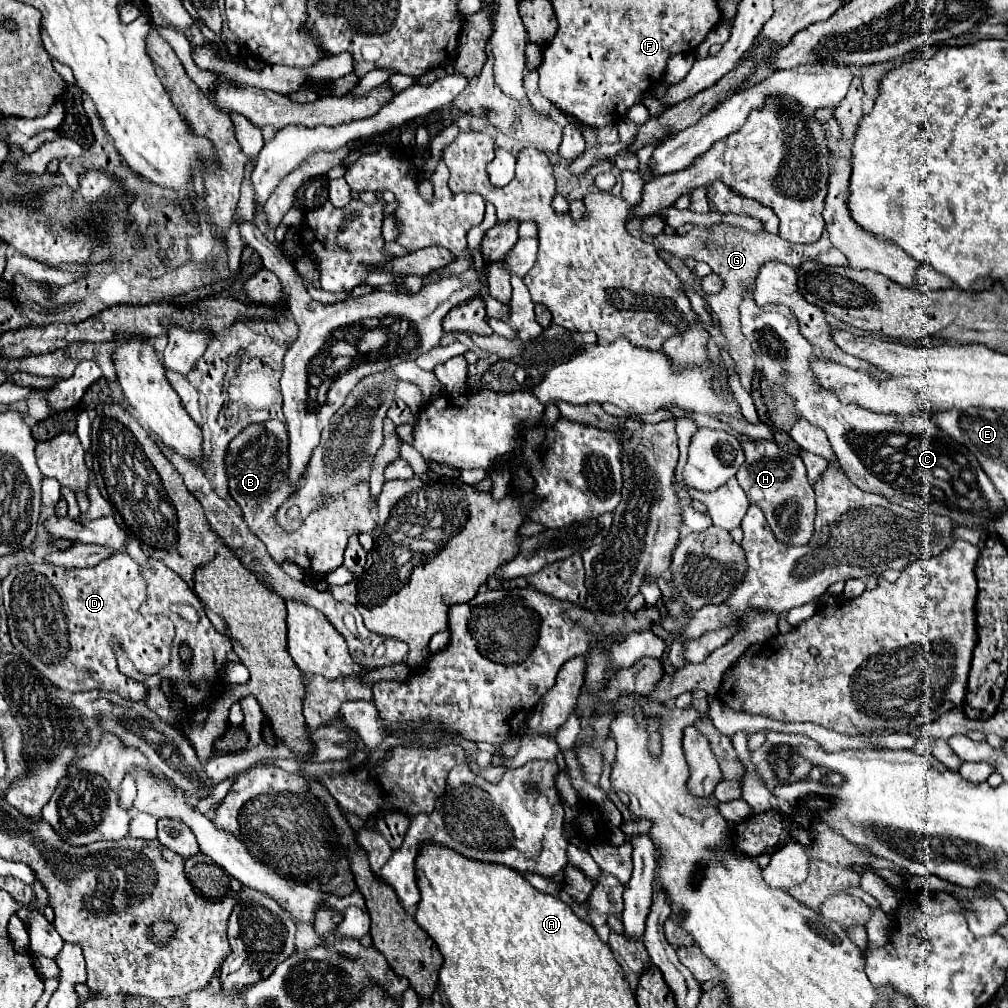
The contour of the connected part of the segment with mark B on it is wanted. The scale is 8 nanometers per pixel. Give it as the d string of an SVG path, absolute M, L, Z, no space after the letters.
M272 419L266 423L246 427L230 443L228 455L226 455L230 495L240 505L242 517L250 527L250 531L266 543L266 549L276 563L292 561L304 567L308 573L326 575L342 565L344 549L350 535L372 531L376 527L376 513L374 513L376 501L370 497L368 485L356 485L350 491L334 497L322 509L310 513L296 531L292 533L282 531L274 521L274 513L290 495L296 493L296 487L288 485L288 473L286 473L288 449L286 447L288 447L288 433L282 421Z

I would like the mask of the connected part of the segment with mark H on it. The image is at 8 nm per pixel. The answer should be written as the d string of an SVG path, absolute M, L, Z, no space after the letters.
M742 441L742 451L744 451L744 463L736 473L736 479L744 493L748 495L750 503L758 505L766 519L768 525L772 527L774 535L782 543L790 545L806 545L810 543L814 535L814 513L816 513L816 503L814 503L814 489L810 487L806 479L806 467L798 455L790 455L774 441Z

